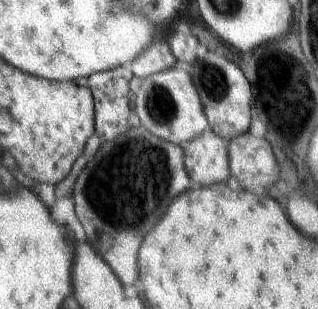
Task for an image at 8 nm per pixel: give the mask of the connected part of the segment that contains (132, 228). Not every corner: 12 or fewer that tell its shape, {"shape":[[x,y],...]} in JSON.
{"shape":[[130,126],[73,190],[80,234],[129,291],[137,252],[195,184],[180,145]]}

